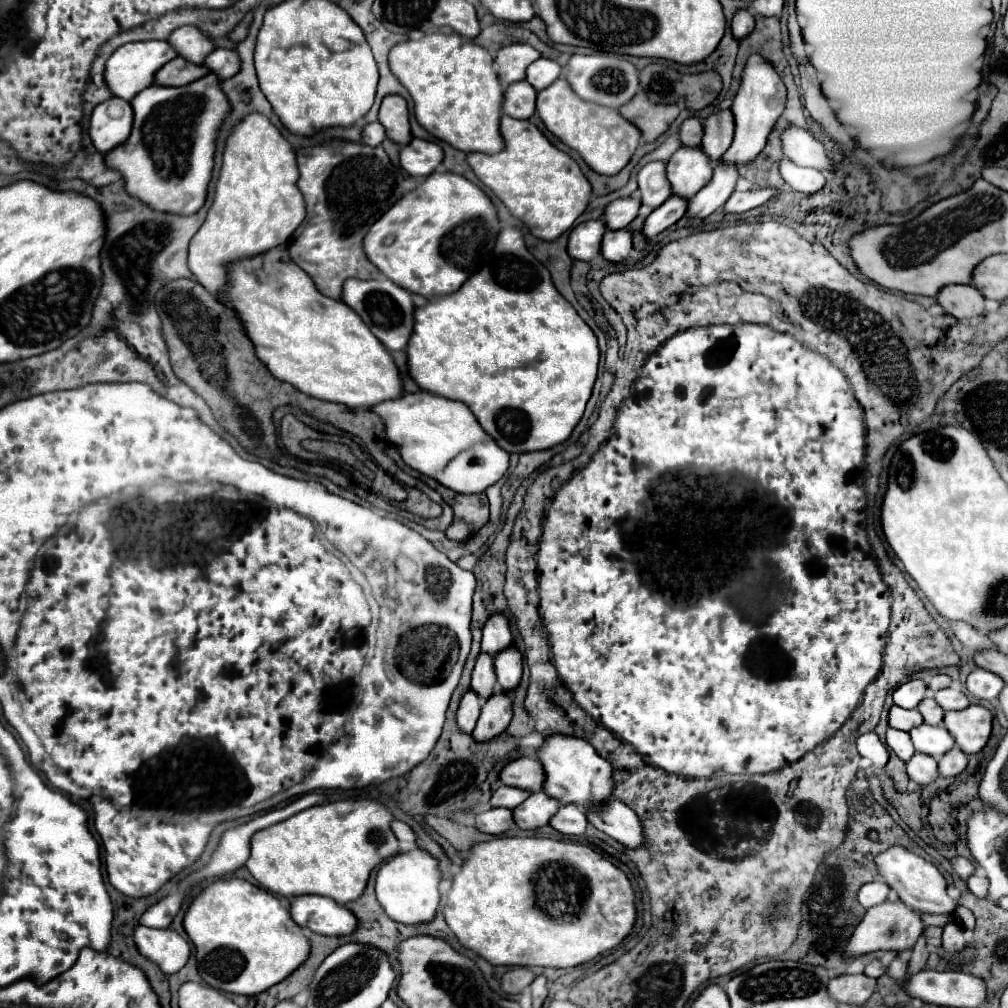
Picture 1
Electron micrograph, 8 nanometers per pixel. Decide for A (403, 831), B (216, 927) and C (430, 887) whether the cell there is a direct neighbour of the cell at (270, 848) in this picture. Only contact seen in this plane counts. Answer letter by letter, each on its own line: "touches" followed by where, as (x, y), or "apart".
A: touches (393, 833)
B: touches (268, 891)
C: touches (390, 857)

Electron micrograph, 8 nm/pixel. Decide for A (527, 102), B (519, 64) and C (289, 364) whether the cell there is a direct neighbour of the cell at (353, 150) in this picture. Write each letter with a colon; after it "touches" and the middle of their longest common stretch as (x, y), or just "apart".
A: apart
B: apart
C: touches (309, 276)

